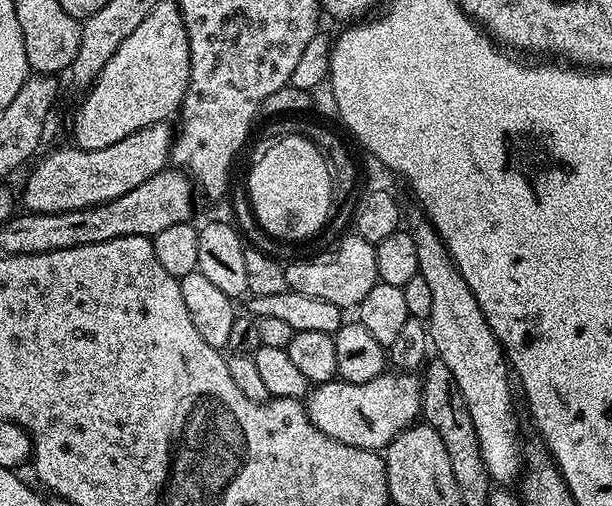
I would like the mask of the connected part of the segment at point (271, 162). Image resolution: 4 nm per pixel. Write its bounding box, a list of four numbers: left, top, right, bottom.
[246,135,334,242]

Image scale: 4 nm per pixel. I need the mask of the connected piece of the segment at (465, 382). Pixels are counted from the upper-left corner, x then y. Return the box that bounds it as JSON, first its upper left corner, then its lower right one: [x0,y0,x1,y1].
[411,222,522,485]

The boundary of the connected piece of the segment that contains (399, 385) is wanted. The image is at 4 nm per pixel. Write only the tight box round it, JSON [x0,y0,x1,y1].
[307,370,422,450]

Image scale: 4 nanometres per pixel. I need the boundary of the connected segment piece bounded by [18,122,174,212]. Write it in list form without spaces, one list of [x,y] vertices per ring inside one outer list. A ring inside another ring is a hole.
[[[165,122],[146,126],[134,134],[126,134],[122,142],[114,142],[114,146],[106,146],[102,150],[69,146],[49,156],[41,155],[27,169],[28,177],[24,180],[24,193],[19,193],[19,203],[23,207],[25,204],[28,212],[69,212],[92,208],[95,204],[122,198],[122,194],[130,194],[134,186],[142,186],[146,178],[154,178],[154,174],[169,167],[174,139],[174,128],[170,125]]]

